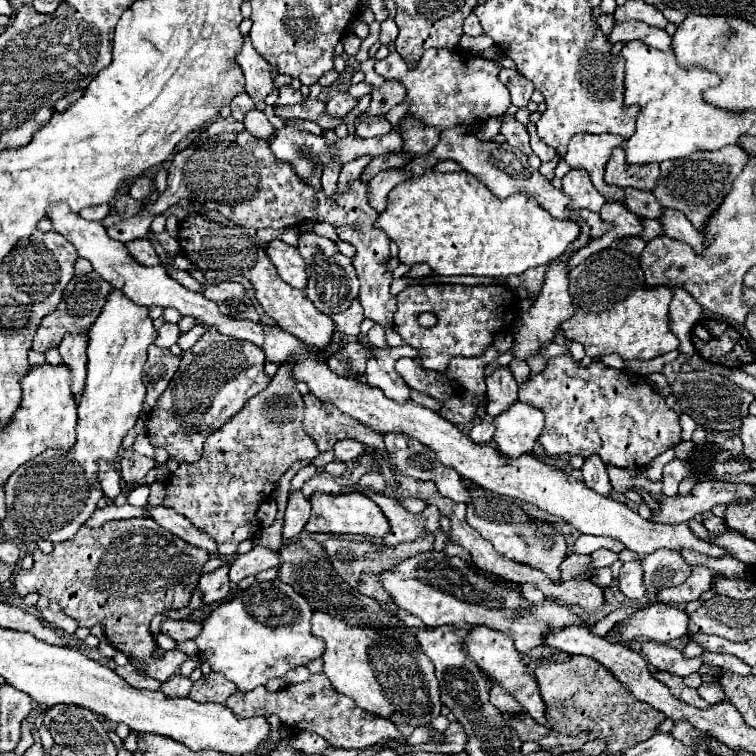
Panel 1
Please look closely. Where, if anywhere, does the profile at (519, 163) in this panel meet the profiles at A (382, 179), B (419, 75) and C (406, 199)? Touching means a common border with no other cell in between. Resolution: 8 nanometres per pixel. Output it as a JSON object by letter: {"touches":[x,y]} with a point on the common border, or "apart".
{"A":{"touches":[411,171]},"B":{"touches":[457,125]},"C":{"touches":[514,193]}}

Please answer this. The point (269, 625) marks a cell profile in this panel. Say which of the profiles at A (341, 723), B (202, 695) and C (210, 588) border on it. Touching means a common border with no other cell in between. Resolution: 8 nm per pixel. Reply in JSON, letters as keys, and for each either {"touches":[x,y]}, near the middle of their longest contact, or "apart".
{"A":{"touches":[251,689]},"B":{"touches":[226,678]},"C":{"touches":[222,600]}}

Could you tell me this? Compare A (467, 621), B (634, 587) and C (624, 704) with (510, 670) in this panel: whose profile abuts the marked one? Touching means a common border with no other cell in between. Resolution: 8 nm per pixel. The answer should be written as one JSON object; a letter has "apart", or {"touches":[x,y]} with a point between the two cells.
{"A":{"touches":[498,631]},"B":"apart","C":{"touches":[544,705]}}

